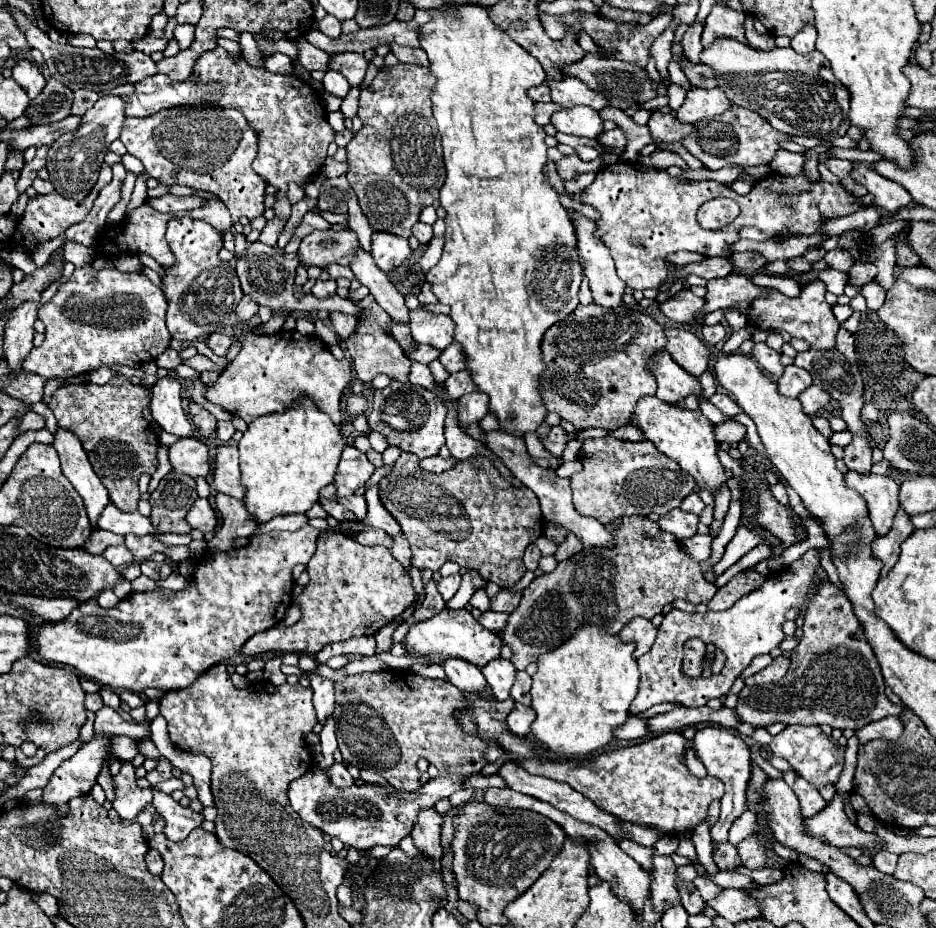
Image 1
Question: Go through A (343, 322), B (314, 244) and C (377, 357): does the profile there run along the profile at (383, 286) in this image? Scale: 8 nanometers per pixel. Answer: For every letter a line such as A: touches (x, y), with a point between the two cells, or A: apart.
A: apart
B: touches (352, 255)
C: touches (381, 307)

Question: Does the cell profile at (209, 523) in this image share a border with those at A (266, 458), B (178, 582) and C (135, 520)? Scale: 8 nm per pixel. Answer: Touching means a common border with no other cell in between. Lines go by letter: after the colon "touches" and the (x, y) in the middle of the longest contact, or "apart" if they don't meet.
A: apart
B: apart
C: apart

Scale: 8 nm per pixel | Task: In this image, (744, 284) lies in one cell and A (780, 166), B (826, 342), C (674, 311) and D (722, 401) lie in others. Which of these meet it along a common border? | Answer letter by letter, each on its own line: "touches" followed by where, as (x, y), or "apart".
A: apart
B: touches (755, 297)
C: touches (701, 307)
D: apart

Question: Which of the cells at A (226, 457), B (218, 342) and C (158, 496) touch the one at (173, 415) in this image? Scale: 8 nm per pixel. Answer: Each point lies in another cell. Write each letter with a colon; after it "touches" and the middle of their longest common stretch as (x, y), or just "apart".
A: apart
B: apart
C: apart

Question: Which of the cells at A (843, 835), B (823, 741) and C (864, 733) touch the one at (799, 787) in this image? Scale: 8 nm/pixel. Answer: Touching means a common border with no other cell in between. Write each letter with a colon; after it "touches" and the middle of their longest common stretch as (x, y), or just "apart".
A: touches (816, 812)
B: touches (808, 782)
C: apart

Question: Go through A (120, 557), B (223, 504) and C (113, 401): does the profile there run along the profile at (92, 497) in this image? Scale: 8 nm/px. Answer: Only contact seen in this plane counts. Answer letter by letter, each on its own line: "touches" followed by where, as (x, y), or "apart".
A: apart
B: apart
C: touches (89, 460)

